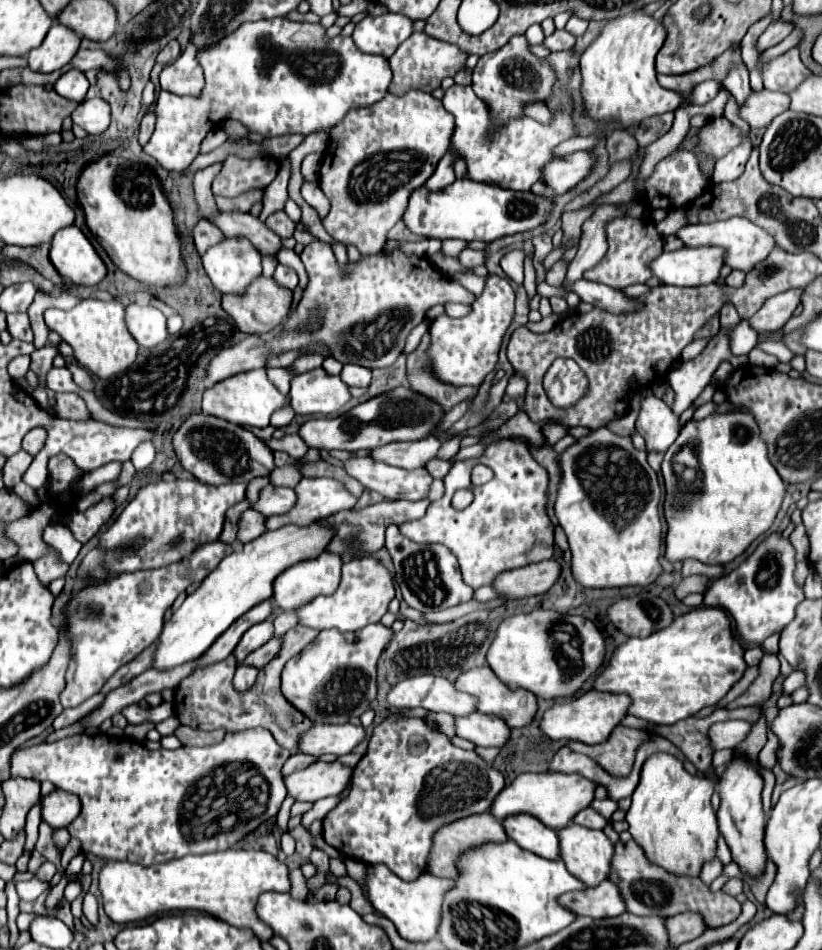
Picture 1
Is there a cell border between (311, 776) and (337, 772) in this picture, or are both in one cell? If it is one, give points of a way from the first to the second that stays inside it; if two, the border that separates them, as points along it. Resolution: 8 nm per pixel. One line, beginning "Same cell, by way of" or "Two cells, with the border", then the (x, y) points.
Same cell, by way of (316, 778)

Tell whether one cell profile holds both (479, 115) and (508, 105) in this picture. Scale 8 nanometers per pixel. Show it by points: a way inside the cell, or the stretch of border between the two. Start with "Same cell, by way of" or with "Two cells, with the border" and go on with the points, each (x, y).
Two cells, with the border (471, 86), (474, 90), (474, 93), (476, 93), (476, 95), (482, 101), (484, 101), (486, 107), (490, 110), (492, 128)

